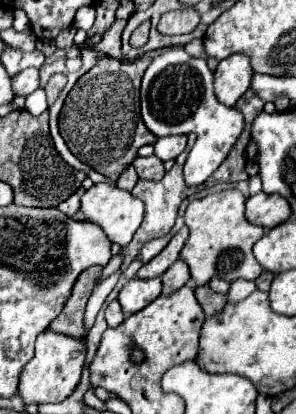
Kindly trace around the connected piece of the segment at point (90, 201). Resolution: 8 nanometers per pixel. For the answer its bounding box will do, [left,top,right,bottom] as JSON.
[82,183,144,247]

